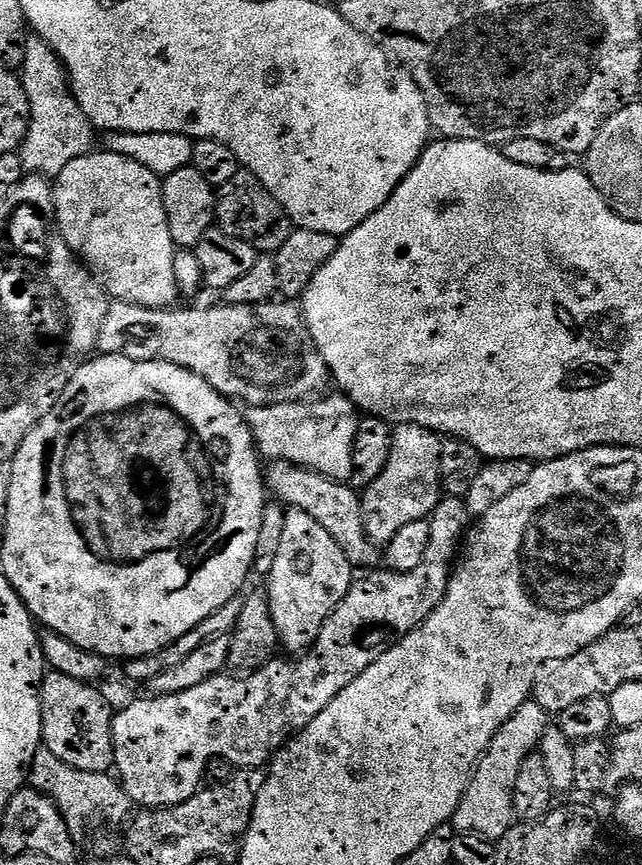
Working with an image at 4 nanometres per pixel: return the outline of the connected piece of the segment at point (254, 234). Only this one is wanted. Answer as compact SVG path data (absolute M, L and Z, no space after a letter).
M237 170L230 182L219 185L216 193L216 224L227 236L254 246L260 254L279 250L294 230L293 222L278 198L274 198L274 194L270 194L270 190L266 190L266 186L262 186L262 182L258 182L258 178L246 170Z

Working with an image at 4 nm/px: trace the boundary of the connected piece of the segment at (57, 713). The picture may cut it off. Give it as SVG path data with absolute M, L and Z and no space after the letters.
M49 671L40 688L40 705L42 706L43 747L49 748L54 755L62 758L70 766L87 772L108 772L114 764L112 747L112 718L114 708L104 701L99 687L78 682L78 678L66 678L66 674Z

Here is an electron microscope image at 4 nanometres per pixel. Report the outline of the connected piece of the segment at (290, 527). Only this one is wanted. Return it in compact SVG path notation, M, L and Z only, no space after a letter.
M289 508L283 513L284 525L280 528L280 545L276 548L276 557L272 560L272 569L268 572L268 588L266 595L268 605L274 622L274 630L277 634L284 632L309 632L315 634L322 630L322 626L338 610L338 606L346 598L346 594L351 590L354 583L354 566L348 561L348 556L314 518L298 510Z

